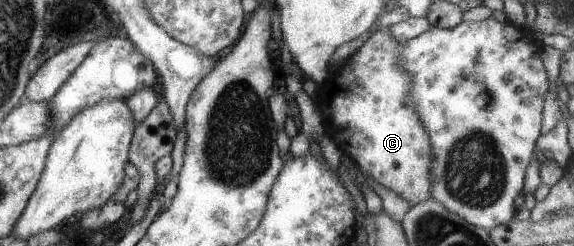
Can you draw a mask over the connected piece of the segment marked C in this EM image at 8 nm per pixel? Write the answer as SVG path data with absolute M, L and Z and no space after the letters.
M384 27L372 33L338 67L328 71L323 84L315 84L316 105L323 120L325 134L352 159L361 175L381 184L387 190L392 190L412 207L431 198L428 170L432 154L428 134L422 122L418 122L416 112L406 101L410 78L396 61L396 53L405 40L392 37L388 28Z

